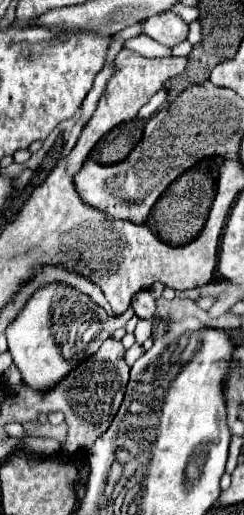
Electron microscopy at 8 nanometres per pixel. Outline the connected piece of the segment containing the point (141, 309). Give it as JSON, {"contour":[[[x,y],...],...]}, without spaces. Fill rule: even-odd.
{"contour":[[[140,290],[134,294],[132,302],[130,302],[134,314],[138,318],[150,318],[154,320],[154,308],[156,308],[156,302],[150,298],[150,292],[148,290]]]}

